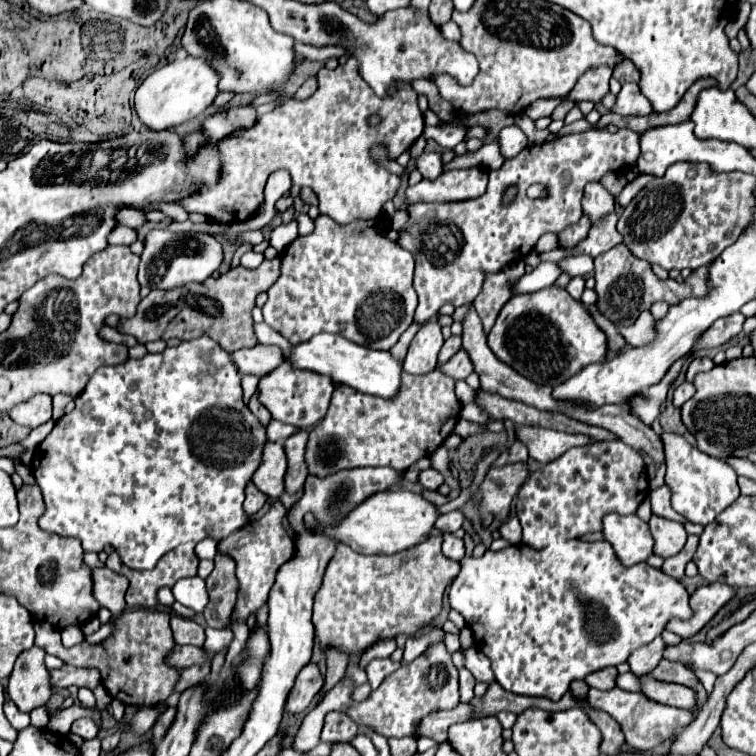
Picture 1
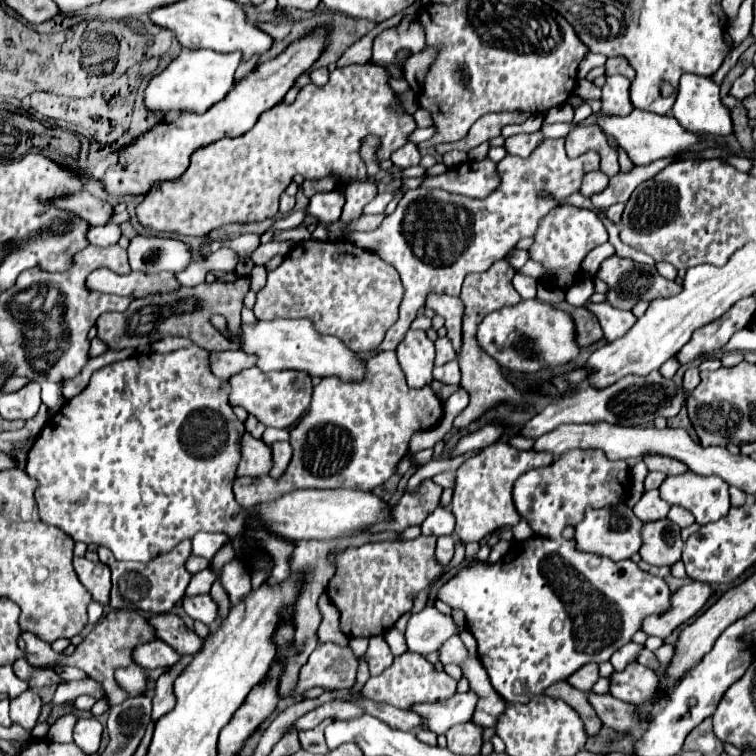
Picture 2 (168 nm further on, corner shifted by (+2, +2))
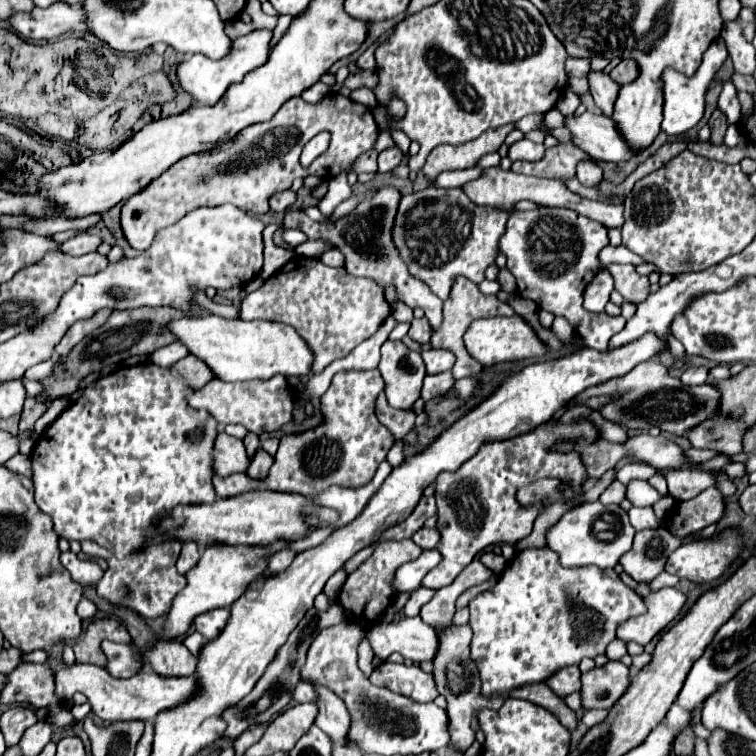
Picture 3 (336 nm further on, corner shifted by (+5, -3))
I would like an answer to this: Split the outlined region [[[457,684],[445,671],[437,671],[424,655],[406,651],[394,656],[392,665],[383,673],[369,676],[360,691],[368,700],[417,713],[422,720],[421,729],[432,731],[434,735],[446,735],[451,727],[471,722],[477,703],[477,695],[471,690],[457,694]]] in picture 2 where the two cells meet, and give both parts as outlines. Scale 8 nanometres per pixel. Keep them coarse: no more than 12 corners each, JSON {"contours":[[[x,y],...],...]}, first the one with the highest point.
{"contours":[[[424,655],[394,656],[362,696],[408,710],[446,700],[457,681]],[[471,690],[408,709],[422,728],[446,735],[471,722],[477,695]]]}

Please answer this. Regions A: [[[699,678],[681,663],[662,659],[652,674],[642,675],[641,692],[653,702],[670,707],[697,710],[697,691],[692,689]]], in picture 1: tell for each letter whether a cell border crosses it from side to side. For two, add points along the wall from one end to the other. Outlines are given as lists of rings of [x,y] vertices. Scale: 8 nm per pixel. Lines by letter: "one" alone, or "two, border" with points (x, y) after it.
A: two, border (652, 674), (657, 679), (692, 686)

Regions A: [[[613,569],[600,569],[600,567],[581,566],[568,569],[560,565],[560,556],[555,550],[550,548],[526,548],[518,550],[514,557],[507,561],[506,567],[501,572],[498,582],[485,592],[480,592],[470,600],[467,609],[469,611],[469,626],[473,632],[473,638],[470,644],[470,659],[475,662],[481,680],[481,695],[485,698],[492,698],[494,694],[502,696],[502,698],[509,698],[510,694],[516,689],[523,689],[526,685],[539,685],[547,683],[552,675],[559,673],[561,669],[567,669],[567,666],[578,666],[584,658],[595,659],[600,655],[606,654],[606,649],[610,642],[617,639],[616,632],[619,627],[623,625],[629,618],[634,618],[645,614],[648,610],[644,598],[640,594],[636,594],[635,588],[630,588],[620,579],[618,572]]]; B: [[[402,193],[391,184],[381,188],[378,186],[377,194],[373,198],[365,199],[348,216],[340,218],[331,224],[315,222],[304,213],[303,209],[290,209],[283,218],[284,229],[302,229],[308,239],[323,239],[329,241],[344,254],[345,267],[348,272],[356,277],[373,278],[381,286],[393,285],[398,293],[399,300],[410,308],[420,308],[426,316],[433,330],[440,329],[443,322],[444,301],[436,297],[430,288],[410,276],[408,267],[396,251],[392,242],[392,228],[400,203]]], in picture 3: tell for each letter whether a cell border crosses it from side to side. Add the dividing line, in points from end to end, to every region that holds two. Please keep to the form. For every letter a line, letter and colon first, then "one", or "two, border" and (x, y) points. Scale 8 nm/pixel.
A: one
B: one

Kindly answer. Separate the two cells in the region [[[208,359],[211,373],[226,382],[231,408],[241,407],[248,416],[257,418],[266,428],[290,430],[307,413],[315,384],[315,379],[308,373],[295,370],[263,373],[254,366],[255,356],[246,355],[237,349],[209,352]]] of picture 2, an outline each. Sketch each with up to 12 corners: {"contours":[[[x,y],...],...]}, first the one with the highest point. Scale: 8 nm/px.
{"contours":[[[237,349],[209,352],[211,373],[225,382],[254,367]],[[257,367],[228,377],[228,402],[266,428],[293,428],[315,379]]]}

